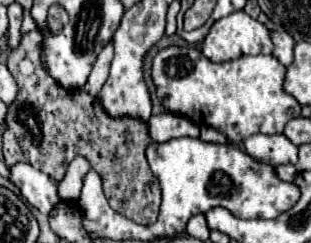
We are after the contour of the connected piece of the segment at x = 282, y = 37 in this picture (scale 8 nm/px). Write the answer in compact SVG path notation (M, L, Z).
M271 32L271 40L275 44L275 50L273 50L273 56L289 66L293 62L293 46L295 46L295 40L291 38L291 34L287 32Z

